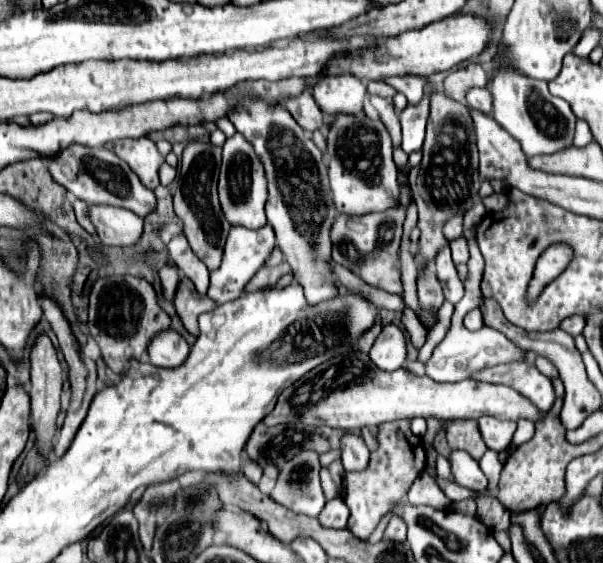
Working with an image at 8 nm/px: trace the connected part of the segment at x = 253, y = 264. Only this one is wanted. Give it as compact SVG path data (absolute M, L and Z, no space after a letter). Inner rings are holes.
M269 224L265 228L255 230L255 232L251 232L249 228L235 228L233 226L231 232L229 232L229 236L227 236L227 244L225 244L225 252L223 252L221 266L211 272L211 284L209 284L207 296L217 306L239 298L243 294L247 282L253 278L253 274L259 268L265 266L265 262L271 256L273 248L275 248L275 234L273 234L273 228Z

